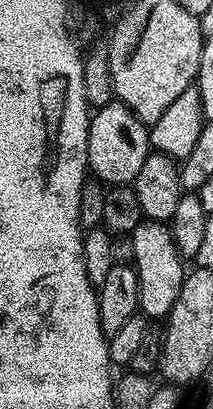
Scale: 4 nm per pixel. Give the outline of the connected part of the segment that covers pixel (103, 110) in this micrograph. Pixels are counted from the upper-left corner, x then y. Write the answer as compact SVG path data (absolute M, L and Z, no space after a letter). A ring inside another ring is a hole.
M112 102L90 113L87 122L87 167L103 184L110 186L134 182L152 151L148 125L142 124L124 104Z

